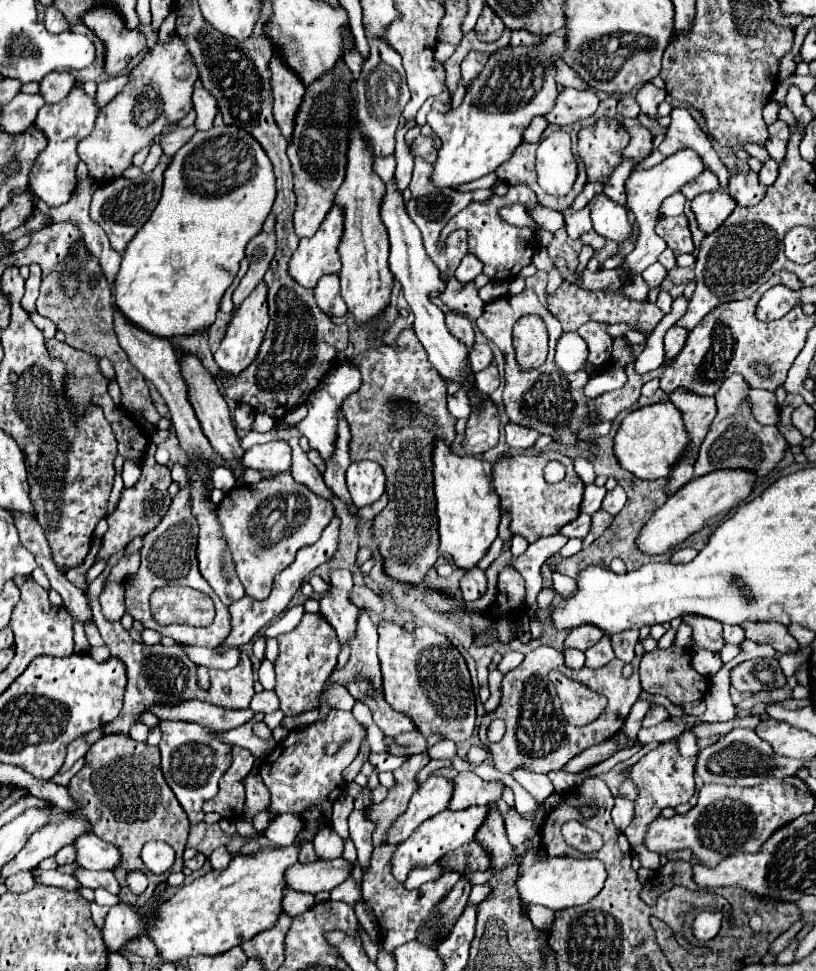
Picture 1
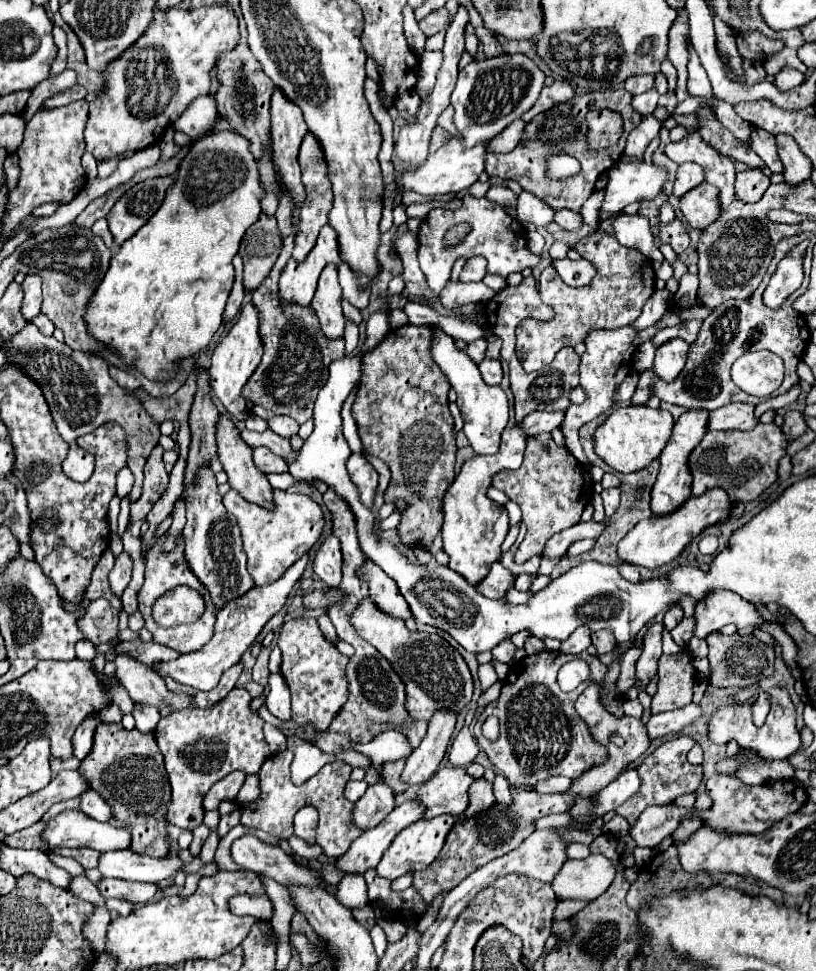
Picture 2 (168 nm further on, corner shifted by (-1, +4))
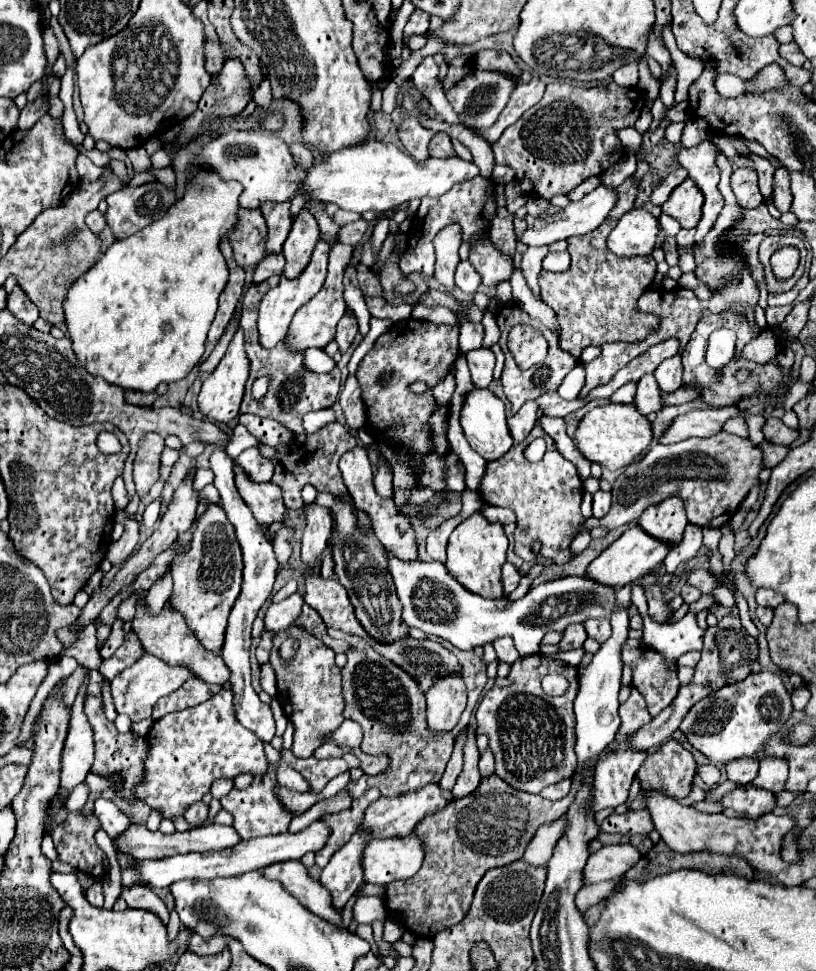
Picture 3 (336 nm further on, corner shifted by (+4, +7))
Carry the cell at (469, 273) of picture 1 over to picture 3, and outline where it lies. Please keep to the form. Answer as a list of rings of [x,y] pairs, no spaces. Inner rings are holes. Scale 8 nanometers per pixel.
[[[468,260],[460,262],[458,268],[456,268],[456,286],[466,294],[474,294],[480,286],[480,276]]]

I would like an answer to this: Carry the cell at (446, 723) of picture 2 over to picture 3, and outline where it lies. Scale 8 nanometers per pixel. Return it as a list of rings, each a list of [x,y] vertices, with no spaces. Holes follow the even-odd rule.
[[[450,672],[434,680],[432,690],[426,692],[428,728],[436,732],[454,730],[460,714],[466,708],[466,684],[458,672]]]

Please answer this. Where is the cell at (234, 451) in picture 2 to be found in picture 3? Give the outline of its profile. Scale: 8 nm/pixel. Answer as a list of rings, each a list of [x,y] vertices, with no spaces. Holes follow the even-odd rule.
[[[236,468],[236,488],[242,496],[242,500],[248,504],[248,508],[252,510],[254,518],[260,524],[274,524],[274,522],[284,522],[286,516],[286,506],[282,500],[282,492],[276,484],[254,484],[252,480],[248,480],[248,476]]]

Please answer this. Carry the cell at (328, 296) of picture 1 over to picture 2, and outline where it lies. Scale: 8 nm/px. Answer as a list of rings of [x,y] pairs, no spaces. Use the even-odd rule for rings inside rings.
[[[327,265],[323,269],[311,307],[315,309],[321,321],[321,329],[327,337],[337,339],[343,335],[345,317],[343,317],[343,307],[341,307],[341,287],[337,281],[335,265]]]

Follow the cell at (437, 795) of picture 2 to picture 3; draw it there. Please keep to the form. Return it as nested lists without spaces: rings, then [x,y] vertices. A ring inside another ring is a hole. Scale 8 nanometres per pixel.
[[[428,784],[418,792],[410,792],[410,794],[402,794],[396,798],[378,798],[376,802],[372,802],[366,812],[364,812],[364,820],[360,822],[358,830],[366,830],[370,832],[370,840],[378,840],[378,838],[398,838],[398,836],[408,836],[414,826],[430,812],[436,812],[440,808],[444,808],[450,800],[452,800],[452,792],[442,790],[438,784]]]

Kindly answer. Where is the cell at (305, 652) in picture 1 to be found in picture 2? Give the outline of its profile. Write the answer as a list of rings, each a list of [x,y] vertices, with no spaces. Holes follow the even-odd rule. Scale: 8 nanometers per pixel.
[[[297,617],[287,619],[283,631],[277,639],[279,649],[283,651],[281,675],[285,677],[291,689],[291,715],[299,725],[313,723],[317,731],[325,731],[331,719],[337,715],[341,705],[347,699],[347,679],[345,665],[349,661],[331,641],[325,639],[317,627],[315,617]]]

